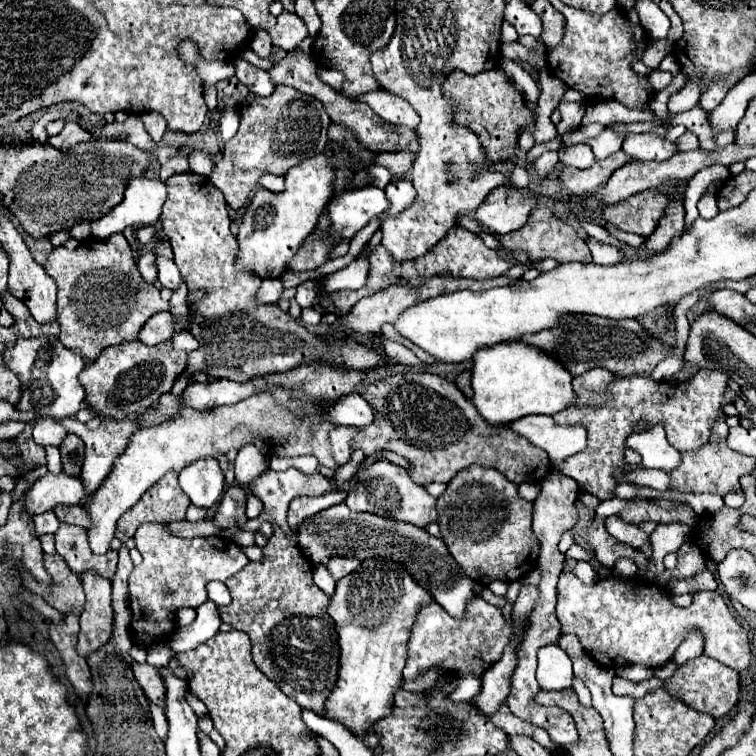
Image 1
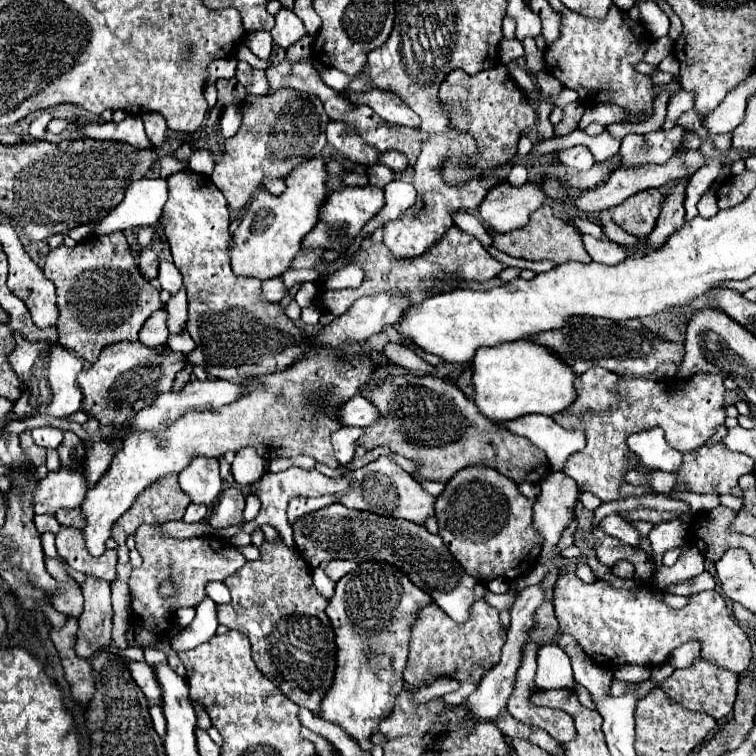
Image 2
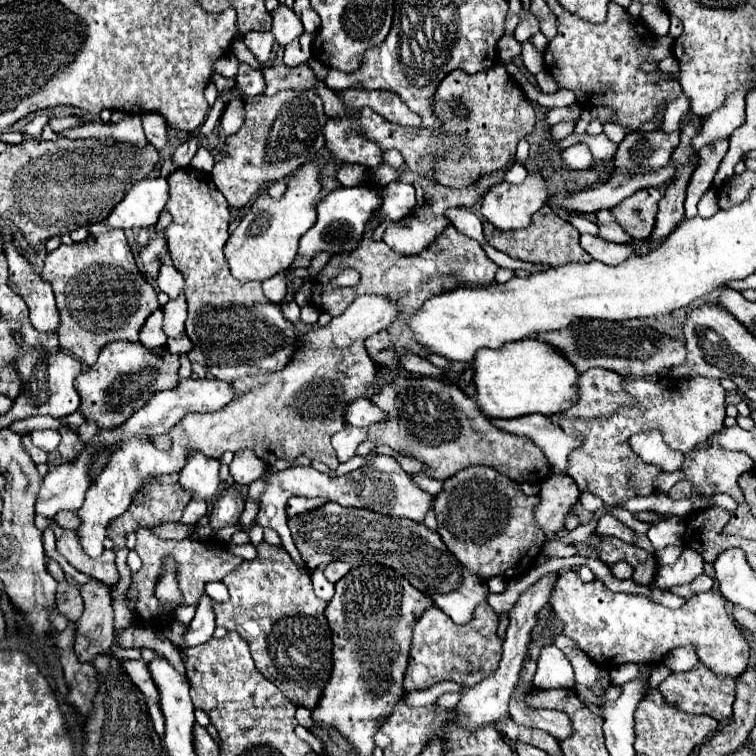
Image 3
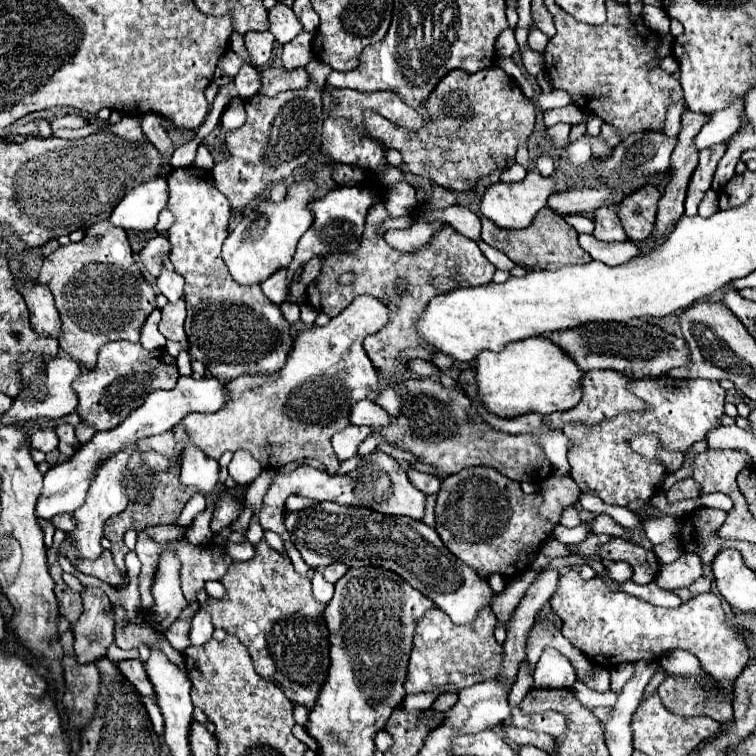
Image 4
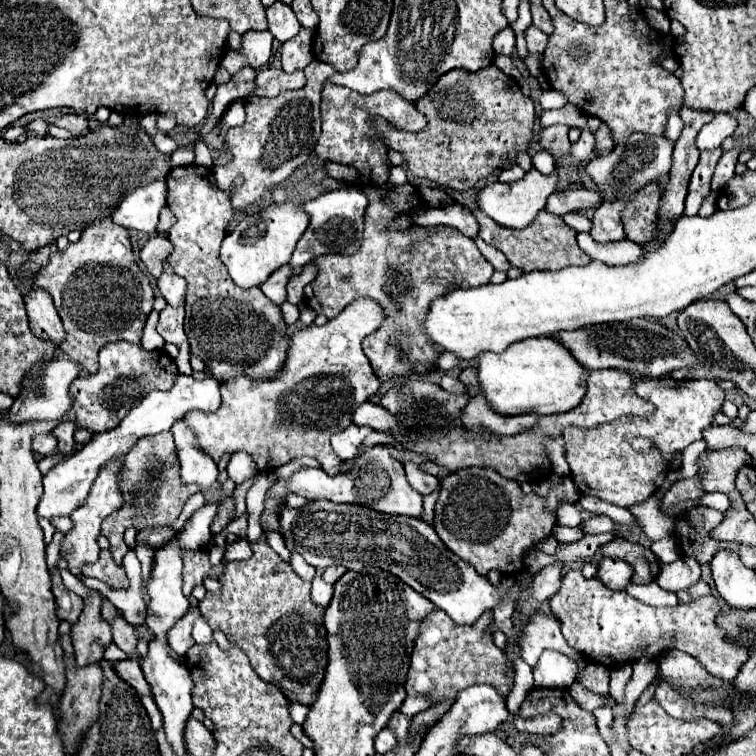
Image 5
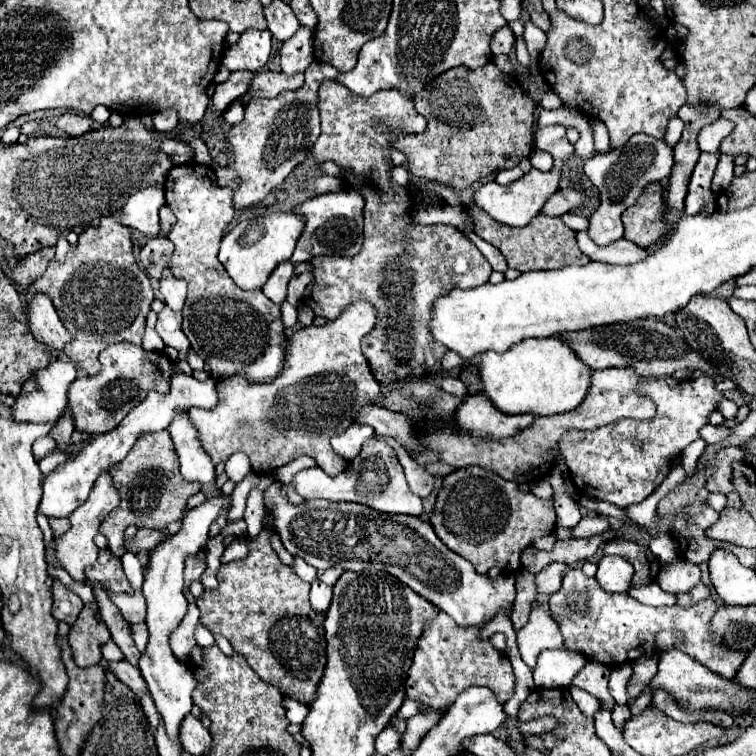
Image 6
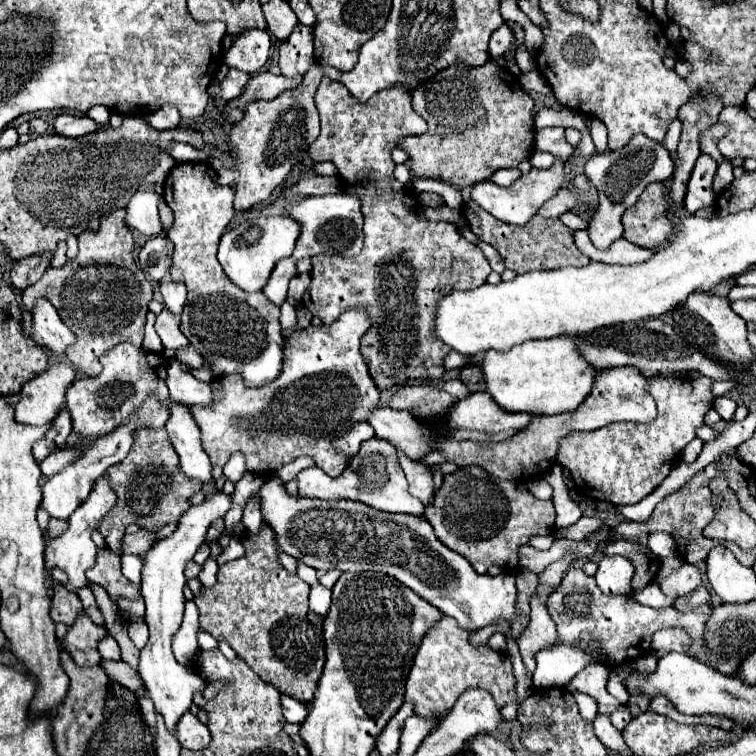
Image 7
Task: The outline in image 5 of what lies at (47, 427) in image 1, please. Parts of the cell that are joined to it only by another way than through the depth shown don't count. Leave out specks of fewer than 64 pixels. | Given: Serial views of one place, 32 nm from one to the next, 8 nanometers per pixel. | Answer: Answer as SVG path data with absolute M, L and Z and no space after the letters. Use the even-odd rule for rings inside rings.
M42 434L42 436L36 436L32 446L34 446L36 454L48 456L48 454L52 454L56 450L56 438L52 434Z

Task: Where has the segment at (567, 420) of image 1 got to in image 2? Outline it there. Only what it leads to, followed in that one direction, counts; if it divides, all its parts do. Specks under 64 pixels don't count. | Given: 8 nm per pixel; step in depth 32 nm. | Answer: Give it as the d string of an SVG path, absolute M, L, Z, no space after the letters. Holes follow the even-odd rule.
M696 374L688 380L670 378L670 380L654 380L654 378L622 378L618 384L618 392L622 400L612 408L612 412L604 414L588 414L588 416L572 416L568 412L556 414L554 420L566 430L582 430L586 436L586 446L580 452L574 452L566 466L564 474L576 480L580 492L592 492L602 502L612 502L624 498L620 494L620 486L626 482L624 476L628 470L638 470L642 474L650 474L652 468L646 468L642 462L632 464L628 460L628 444L626 438L634 432L650 430L660 426L664 430L666 442L678 452L692 452L700 448L720 424L724 424L724 384L722 376L704 376Z

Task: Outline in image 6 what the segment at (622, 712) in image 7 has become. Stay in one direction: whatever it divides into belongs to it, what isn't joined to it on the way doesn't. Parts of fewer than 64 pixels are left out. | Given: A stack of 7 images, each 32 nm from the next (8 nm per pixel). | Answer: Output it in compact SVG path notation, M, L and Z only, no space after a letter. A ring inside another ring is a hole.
M617 705L611 712L613 724L620 728L631 718L631 712L628 706Z

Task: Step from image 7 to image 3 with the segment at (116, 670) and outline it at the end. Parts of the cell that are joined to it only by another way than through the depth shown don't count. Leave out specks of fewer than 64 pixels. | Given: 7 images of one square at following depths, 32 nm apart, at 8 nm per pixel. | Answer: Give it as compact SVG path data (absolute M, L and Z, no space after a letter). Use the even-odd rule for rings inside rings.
M124 660L122 668L126 670L126 674L130 676L130 680L138 686L138 690L146 698L158 702L158 692L156 692L156 686L152 684L152 676L150 676L148 666L146 666L144 660Z

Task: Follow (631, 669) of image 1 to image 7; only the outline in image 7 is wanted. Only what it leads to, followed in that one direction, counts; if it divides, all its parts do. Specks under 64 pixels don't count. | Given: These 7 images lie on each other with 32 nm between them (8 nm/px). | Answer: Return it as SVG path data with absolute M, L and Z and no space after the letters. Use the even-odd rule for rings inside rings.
M612 674L610 680L608 680L608 684L606 684L606 690L608 690L614 698L622 700L624 704L628 702L628 694L626 694L626 686L624 686L624 682L622 682L622 676Z

